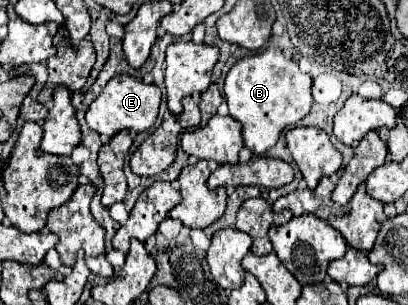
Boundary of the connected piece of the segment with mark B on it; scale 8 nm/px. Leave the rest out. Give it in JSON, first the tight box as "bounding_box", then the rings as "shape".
{"bounding_box":[225,46,311,156],"shape":[[[269,46],[259,54],[241,58],[225,76],[225,98],[229,114],[243,124],[245,146],[261,156],[275,142],[285,126],[297,124],[311,110],[311,76],[301,72],[297,62],[287,58],[281,48]]]}

